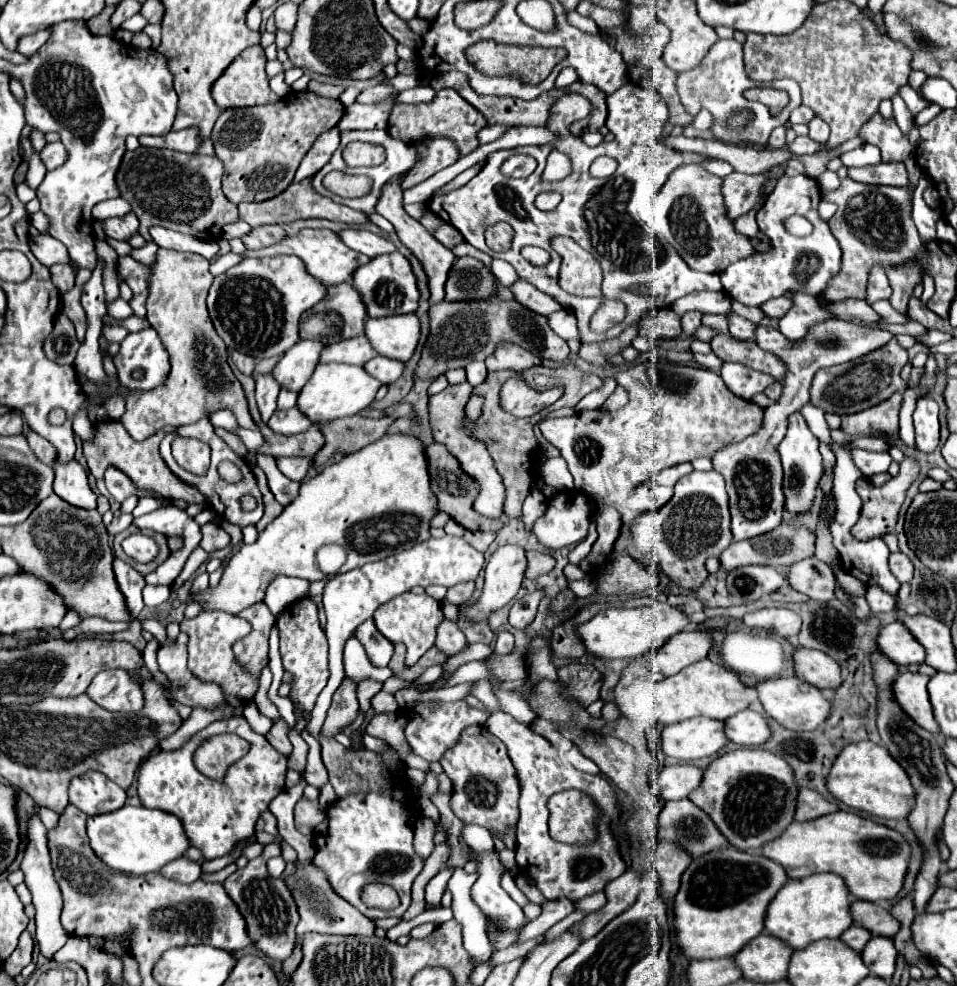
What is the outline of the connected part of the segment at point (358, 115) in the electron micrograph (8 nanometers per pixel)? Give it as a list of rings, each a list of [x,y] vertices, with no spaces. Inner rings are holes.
[[[386,98],[382,102],[374,102],[374,104],[360,104],[354,102],[352,106],[346,108],[338,130],[380,130],[388,126],[388,116],[392,112],[392,108],[396,106],[394,98]]]

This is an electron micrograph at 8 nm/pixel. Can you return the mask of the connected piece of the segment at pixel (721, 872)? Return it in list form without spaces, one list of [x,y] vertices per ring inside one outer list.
[[[722,848],[694,858],[674,900],[674,928],[682,954],[692,960],[738,954],[764,930],[766,908],[786,882],[786,870],[762,854]]]

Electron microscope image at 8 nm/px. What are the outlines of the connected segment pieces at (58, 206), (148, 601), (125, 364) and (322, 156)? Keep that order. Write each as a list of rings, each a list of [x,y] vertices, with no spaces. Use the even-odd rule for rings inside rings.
[[[66,20],[50,30],[52,40],[28,64],[14,66],[10,74],[20,78],[26,88],[26,122],[40,132],[58,132],[68,148],[66,164],[48,172],[36,188],[40,210],[50,220],[48,234],[68,248],[74,262],[74,266],[50,268],[56,288],[68,292],[74,286],[76,270],[94,270],[96,266],[98,256],[90,212],[98,202],[120,196],[116,172],[126,150],[126,136],[154,136],[156,128],[160,128],[160,134],[168,134],[176,116],[178,96],[168,60],[156,48],[126,50],[110,36],[90,34],[84,20]]]
[[[146,586],[144,588],[144,604],[154,606],[162,604],[170,598],[170,588],[168,586]]]
[[[154,328],[134,332],[126,340],[122,340],[120,352],[114,356],[118,380],[130,392],[154,390],[168,378],[168,358],[170,356]],[[136,368],[144,368],[146,376],[142,380],[132,380],[132,370]]]
[[[336,128],[324,132],[324,136],[320,136],[318,142],[314,144],[314,148],[310,148],[310,152],[304,156],[300,168],[294,176],[294,182],[302,182],[306,178],[312,178],[316,172],[320,172],[324,168],[324,164],[330,162],[338,144],[340,144],[340,132]]]

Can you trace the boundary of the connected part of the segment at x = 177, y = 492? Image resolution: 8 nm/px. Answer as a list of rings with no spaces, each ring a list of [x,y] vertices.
[[[102,420],[94,424],[94,438],[90,442],[84,442],[84,458],[88,462],[90,474],[100,480],[104,478],[106,468],[118,468],[120,472],[124,472],[138,488],[152,488],[154,492],[160,492],[164,498],[182,498],[190,504],[200,504],[202,508],[208,508],[208,500],[206,496],[202,496],[198,492],[198,488],[182,482],[178,476],[174,476],[170,472],[170,468],[166,468],[160,452],[158,452],[158,444],[164,438],[164,432],[170,432],[172,428],[162,428],[162,432],[152,434],[150,438],[136,442],[132,440],[132,436],[128,436],[128,432],[124,430],[124,426],[118,420]]]

